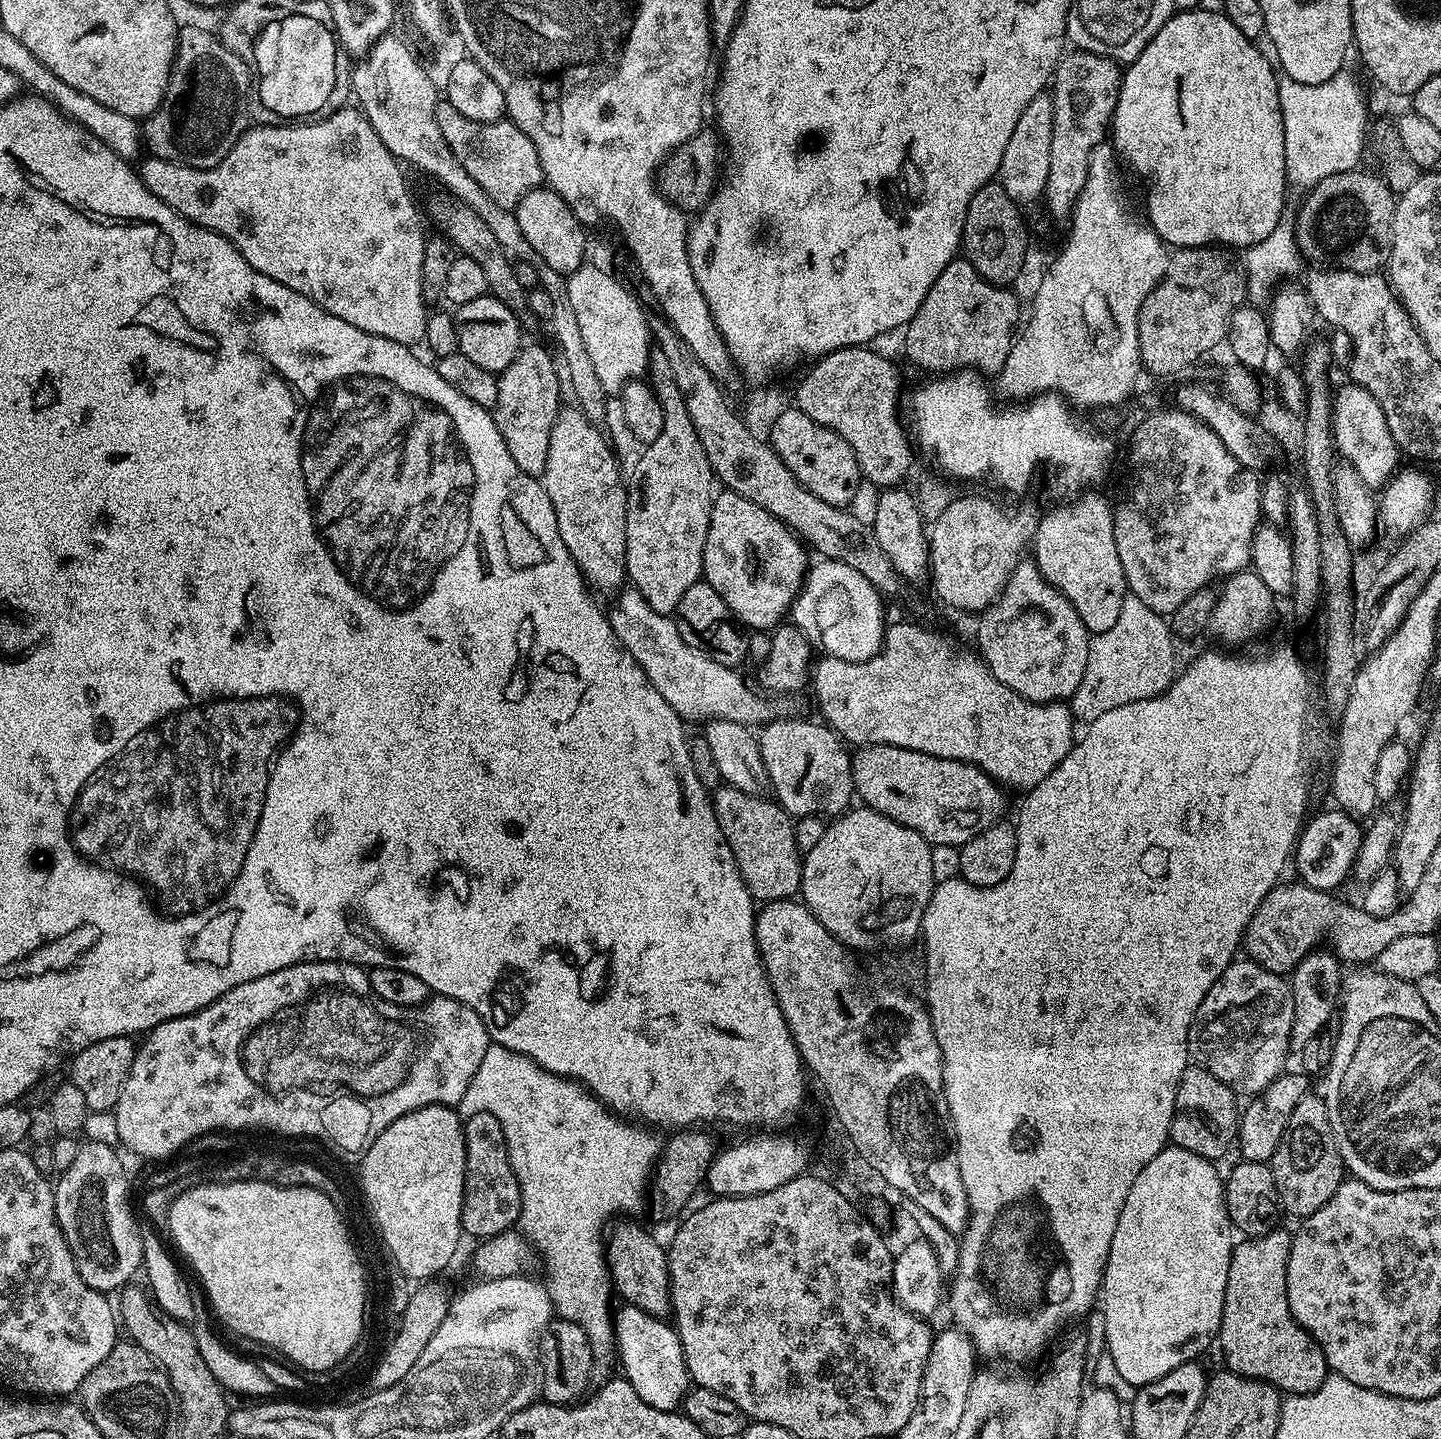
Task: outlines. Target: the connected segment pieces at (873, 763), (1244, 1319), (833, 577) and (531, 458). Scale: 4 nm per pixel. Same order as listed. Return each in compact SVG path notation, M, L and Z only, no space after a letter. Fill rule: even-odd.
M869 744L855 749L852 756L852 787L855 795L860 796L867 807L875 812L886 814L886 818L894 818L902 826L910 826L910 830L918 830L922 838L935 846L938 844L961 845L970 842L982 830L1001 823L1004 816L1005 789L997 784L981 768L967 764L961 760L938 758L934 754L922 754L918 750L906 750L898 746L885 744Z
M1277 1226L1271 1232L1267 1232L1264 1236L1253 1236L1244 1238L1233 1247L1232 1257L1230 1258L1230 1274L1226 1278L1226 1298L1224 1299L1224 1317L1220 1323L1220 1335L1218 1337L1218 1348L1224 1351L1224 1360L1227 1371L1236 1372L1239 1376L1249 1376L1251 1380L1262 1380L1266 1384L1273 1384L1279 1388L1281 1393L1288 1396L1305 1396L1314 1390L1318 1390L1318 1386L1322 1386L1322 1382L1330 1375L1330 1369L1326 1362L1326 1354L1322 1354L1322 1346L1318 1346L1318 1342L1307 1330L1301 1326L1297 1320L1292 1317L1290 1310L1290 1302L1286 1294L1286 1266L1290 1262L1290 1246L1292 1245L1293 1233L1287 1232L1284 1226Z
M823 558L817 561L817 564L815 561L809 567L804 585L800 587L800 593L792 604L791 623L802 630L802 634L806 634L813 649L820 651L821 648L824 656L842 658L855 664L874 658L874 654L878 654L884 644L886 627L885 601L880 591L870 586L870 582L862 578L854 566Z
M532 344L529 348L528 345L521 347L514 362L510 362L510 366L506 366L506 370L499 373L497 382L498 396L494 415L498 430L502 434L502 442L506 442L506 450L510 450L510 458L518 462L521 470L537 478L543 477L546 470L546 456L550 454L550 432L554 430L556 415L560 413L562 407L562 401L560 401L562 376L554 356L553 360L551 354L540 344Z

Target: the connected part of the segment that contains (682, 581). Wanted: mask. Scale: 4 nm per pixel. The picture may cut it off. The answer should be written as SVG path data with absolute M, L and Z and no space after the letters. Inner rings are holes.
M658 346L649 351L646 380L662 410L662 430L658 438L647 441L648 449L626 480L626 576L631 587L646 598L650 610L666 616L675 613L686 590L703 577L704 547L714 499L712 484L717 479L702 442L698 442L698 430L690 422L690 410L686 410L686 398L678 390L670 358Z

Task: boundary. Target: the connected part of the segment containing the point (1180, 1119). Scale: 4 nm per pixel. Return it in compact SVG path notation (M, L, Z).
M1189 1066L1182 1074L1178 1082L1178 1090L1174 1098L1174 1118L1170 1126L1170 1140L1175 1147L1182 1150L1190 1150L1190 1154L1198 1154L1202 1158L1213 1162L1220 1162L1220 1159L1228 1152L1228 1147L1233 1147L1238 1127L1238 1097L1235 1092L1226 1086L1226 1082L1218 1082L1210 1070L1199 1066Z

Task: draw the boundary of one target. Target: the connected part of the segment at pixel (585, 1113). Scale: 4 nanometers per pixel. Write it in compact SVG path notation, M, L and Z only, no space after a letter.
M489 1043L478 1074L470 1078L458 1111L464 1118L489 1112L502 1122L510 1166L520 1183L518 1231L532 1245L537 1257L544 1256L553 1309L563 1319L574 1320L584 1328L584 1333L592 1337L593 1353L606 1351L613 1343L614 1332L610 1327L610 1308L608 1312L610 1273L607 1259L602 1255L602 1233L609 1223L608 1216L628 1214L631 1208L639 1206L640 1191L649 1187L650 1170L655 1169L660 1159L661 1141L631 1128L636 1126L613 1115L575 1080L550 1074L530 1058L494 1043Z

